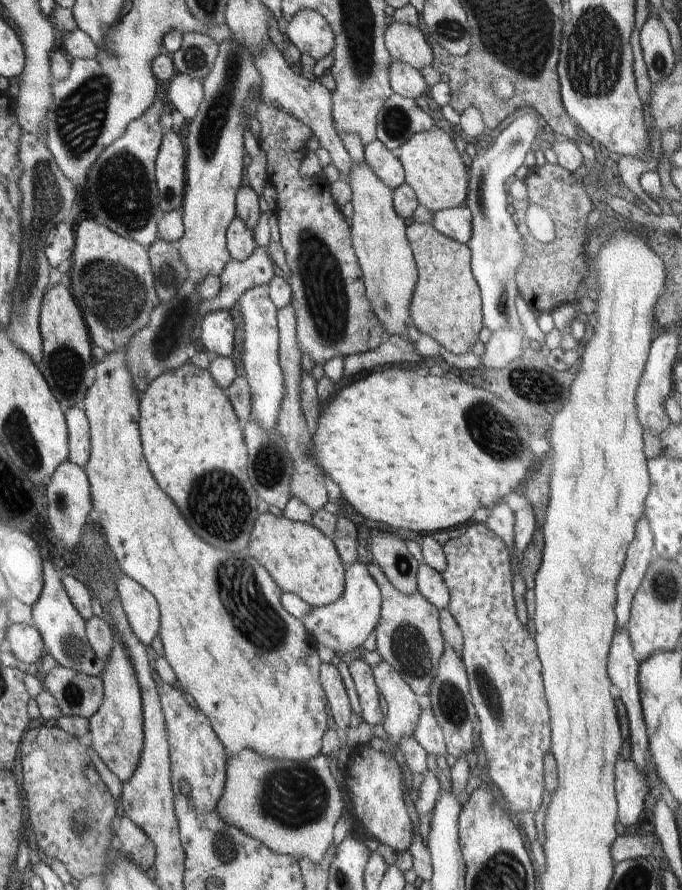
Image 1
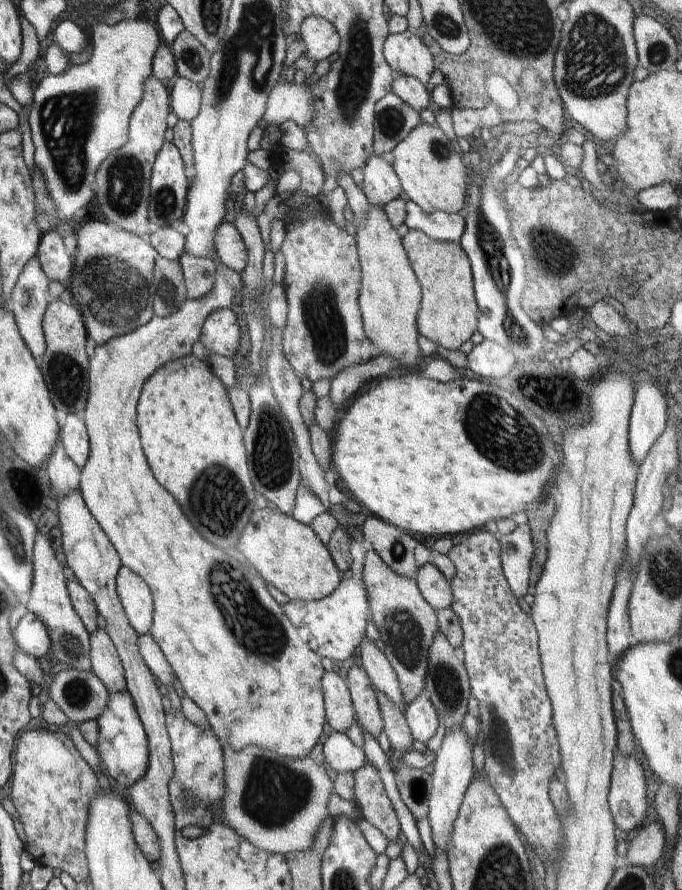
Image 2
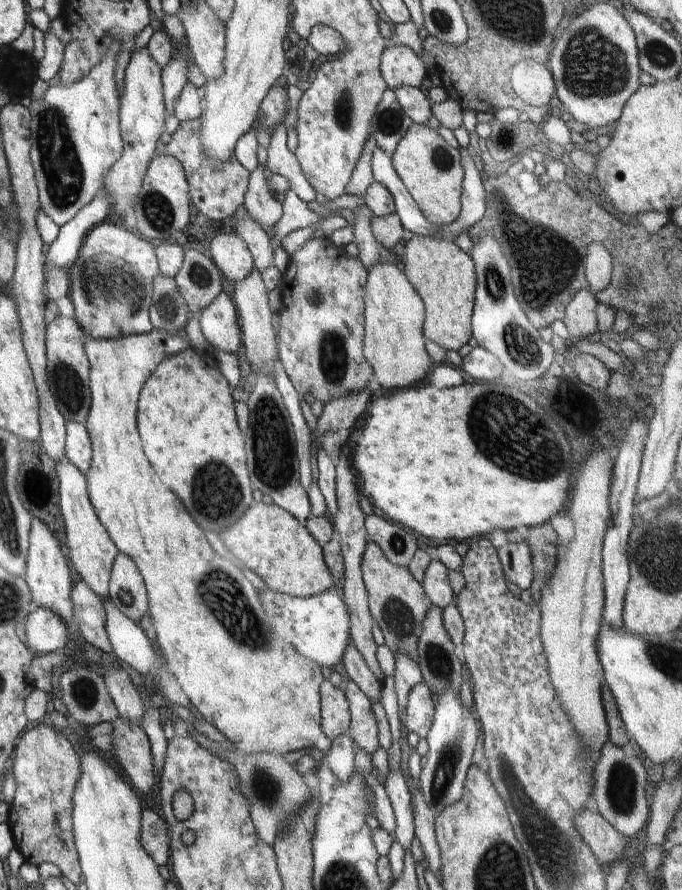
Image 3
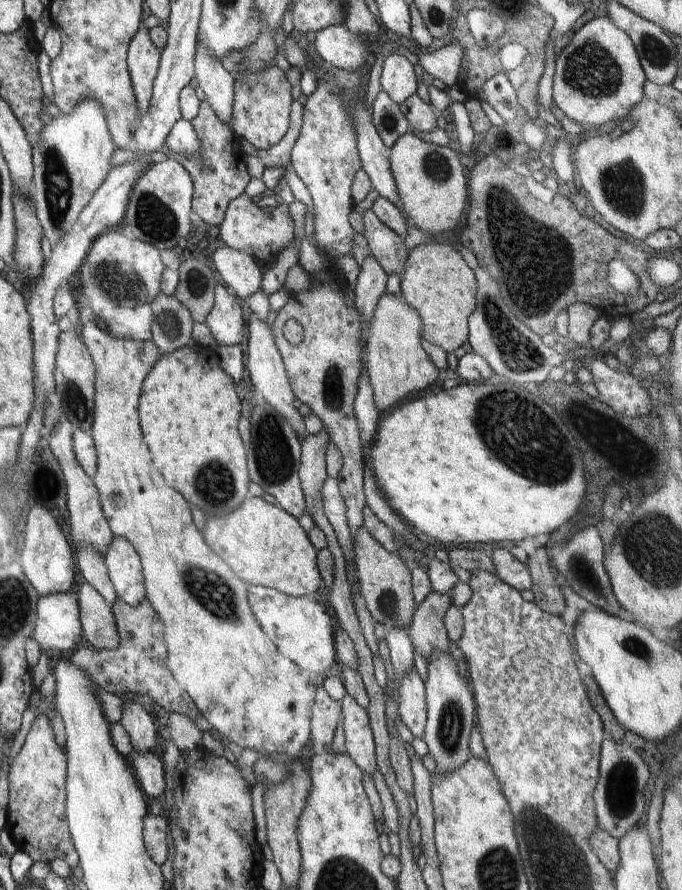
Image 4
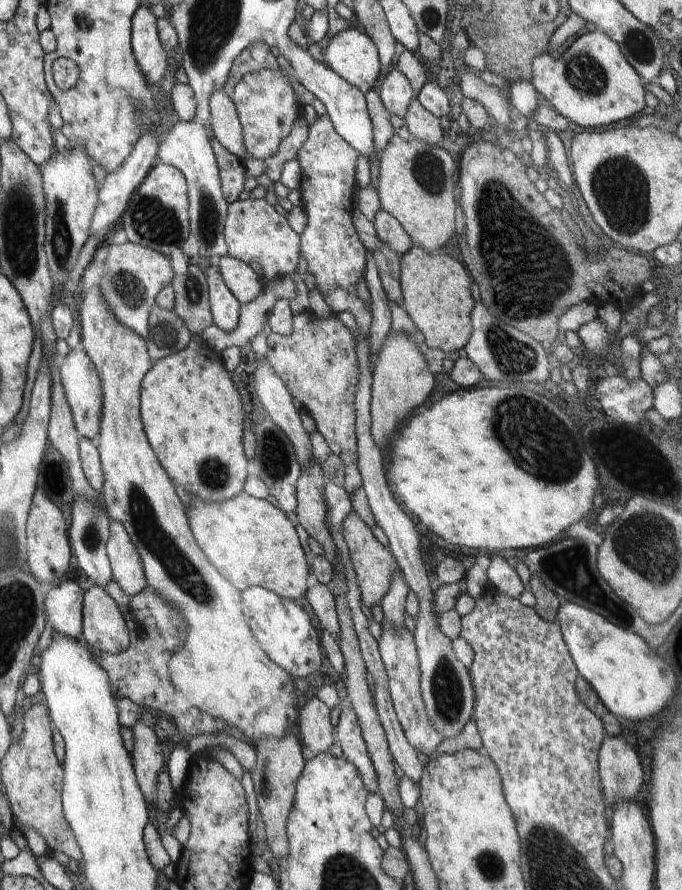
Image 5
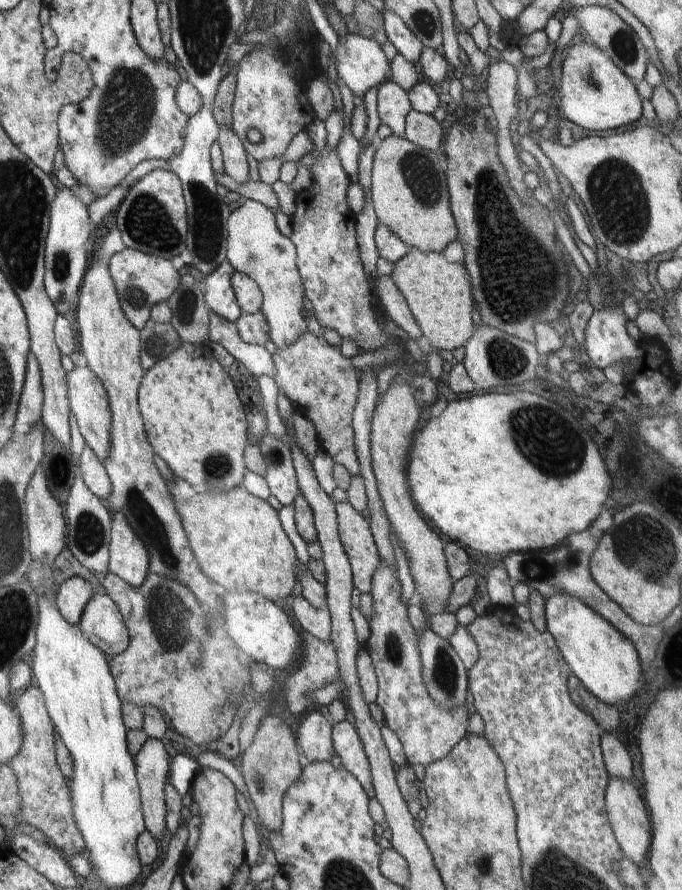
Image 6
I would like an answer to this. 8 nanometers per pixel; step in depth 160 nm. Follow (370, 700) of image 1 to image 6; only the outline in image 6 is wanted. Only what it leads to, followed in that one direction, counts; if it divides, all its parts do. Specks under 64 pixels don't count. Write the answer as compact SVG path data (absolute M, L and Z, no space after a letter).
M348 721L338 722L333 725L332 739L334 751L342 761L341 766L360 782L369 799L375 799L369 762L357 730Z

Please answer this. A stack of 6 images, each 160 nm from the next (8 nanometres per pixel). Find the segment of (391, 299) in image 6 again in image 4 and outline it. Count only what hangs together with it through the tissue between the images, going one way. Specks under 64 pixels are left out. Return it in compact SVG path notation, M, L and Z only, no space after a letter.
M371 210L363 212L364 230L372 257L387 274L402 274L408 250L401 236L390 230Z

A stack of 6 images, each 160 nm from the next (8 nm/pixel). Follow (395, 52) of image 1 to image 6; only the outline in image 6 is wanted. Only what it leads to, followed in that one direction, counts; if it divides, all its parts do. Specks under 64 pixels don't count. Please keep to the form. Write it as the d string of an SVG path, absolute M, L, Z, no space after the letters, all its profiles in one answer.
M391 80L378 90L378 116L395 136L404 137L406 118L412 106L407 91Z

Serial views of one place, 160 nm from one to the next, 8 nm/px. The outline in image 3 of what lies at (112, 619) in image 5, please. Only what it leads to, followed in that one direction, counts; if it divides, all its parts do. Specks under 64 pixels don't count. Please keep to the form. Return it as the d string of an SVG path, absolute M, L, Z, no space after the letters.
M80 581L72 587L71 599L74 603L73 613L79 622L78 631L84 640L108 656L114 655L105 629L106 615L102 598L86 582Z

